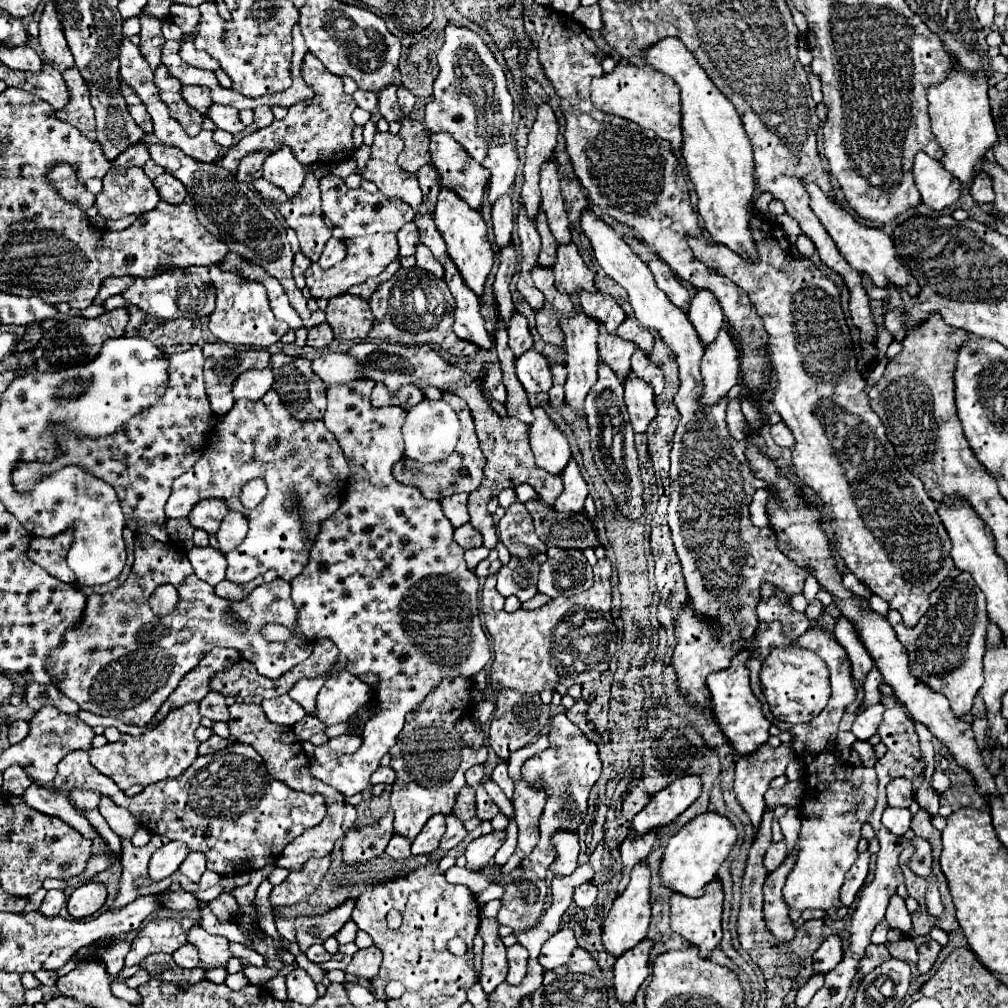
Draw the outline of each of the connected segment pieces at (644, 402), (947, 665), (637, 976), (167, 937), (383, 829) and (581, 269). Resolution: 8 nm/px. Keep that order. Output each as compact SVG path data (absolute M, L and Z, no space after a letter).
M628 374L622 382L624 382L624 402L630 414L632 428L634 432L646 432L648 424L656 416L652 386L648 386L648 382L638 378L636 374Z
M960 572L956 578L946 578L940 582L940 586L930 594L932 606L912 628L902 622L896 610L888 612L888 622L894 626L902 646L908 650L908 664L912 672L930 690L944 694L958 718L970 712L972 700L978 688L984 684L982 658L986 650L986 628L990 618L986 612L986 598L972 582L974 578L968 572Z
M644 938L632 950L628 950L616 958L614 990L616 990L616 998L620 1002L632 1002L640 984L646 980L650 950L652 950L652 940Z
M160 918L160 920L150 920L146 926L142 926L132 940L132 950L126 956L126 968L140 964L148 954L154 952L174 952L180 946L186 944L186 930L188 926L198 924L192 918L184 920L174 920L174 918Z
M388 812L384 818L378 820L378 824L362 828L362 830L350 830L342 842L344 860L348 864L370 860L376 856L382 856L390 838L392 838L392 812Z
M574 242L558 246L554 274L556 274L556 288L564 290L568 294L578 292L578 290L596 290L594 272L586 266L586 262Z

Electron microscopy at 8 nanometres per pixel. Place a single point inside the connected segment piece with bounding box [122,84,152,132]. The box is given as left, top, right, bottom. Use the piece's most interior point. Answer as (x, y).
(138, 110)

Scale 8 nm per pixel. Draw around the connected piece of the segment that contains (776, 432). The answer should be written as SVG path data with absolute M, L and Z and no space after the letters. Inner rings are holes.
M778 422L776 426L772 426L770 432L772 432L772 438L778 446L782 446L782 448L792 448L794 446L794 436L788 430L788 426L784 426L784 422Z

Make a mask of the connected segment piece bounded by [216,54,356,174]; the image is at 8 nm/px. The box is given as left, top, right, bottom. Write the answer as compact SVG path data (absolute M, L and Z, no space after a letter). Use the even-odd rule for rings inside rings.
M312 54L304 56L302 78L314 90L314 98L308 102L298 102L298 104L290 106L286 118L274 120L268 128L262 128L250 136L244 136L216 164L226 166L226 170L230 170L234 174L240 158L244 158L246 154L260 152L260 150L276 152L280 146L290 146L292 152L296 154L296 158L304 164L322 162L324 166L336 166L340 162L344 162L348 156L352 156L354 122L352 122L350 114L356 108L356 102L352 96L348 96L344 92L342 78L338 78L336 74L328 74L328 70L324 70L324 66L320 66L320 62L316 62L316 58L312 58Z

